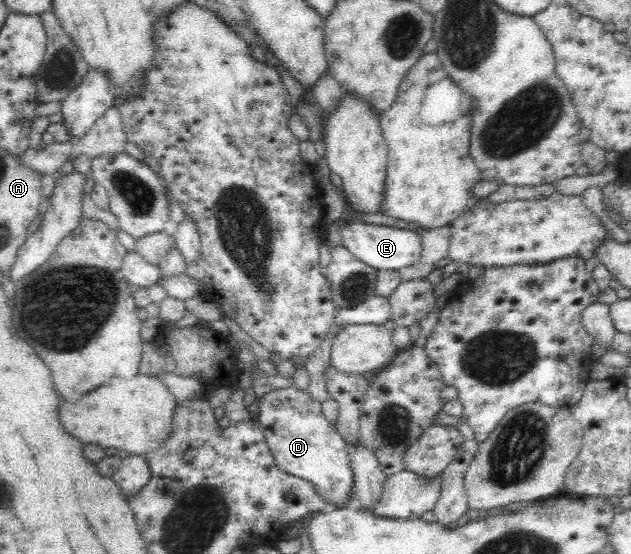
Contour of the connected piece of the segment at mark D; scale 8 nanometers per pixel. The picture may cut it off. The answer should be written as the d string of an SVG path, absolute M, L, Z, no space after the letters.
M295 385L278 388L257 400L258 422L280 469L314 484L314 489L332 507L346 507L354 499L349 445L322 413L322 404Z

